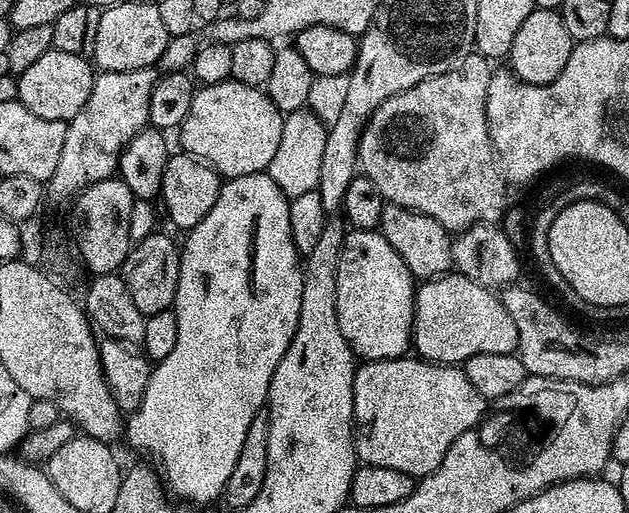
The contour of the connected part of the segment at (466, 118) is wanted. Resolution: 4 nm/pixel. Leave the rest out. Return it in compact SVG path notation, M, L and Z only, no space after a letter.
M470 53L466 59L456 63L447 73L439 73L435 77L425 79L419 85L415 85L403 93L395 93L395 97L391 97L378 105L375 113L365 122L365 127L361 131L361 140L357 143L357 162L364 178L370 179L375 185L375 189L379 189L379 193L384 197L386 204L394 203L403 209L423 213L427 217L439 221L439 225L443 225L446 231L450 233L460 233L467 227L475 226L476 223L496 224L502 218L507 207L507 202L505 203L507 180L493 149L493 142L489 136L489 126L487 125L487 113L485 112L487 85L491 85L493 72L494 68L491 66L490 60L484 59L482 55Z

